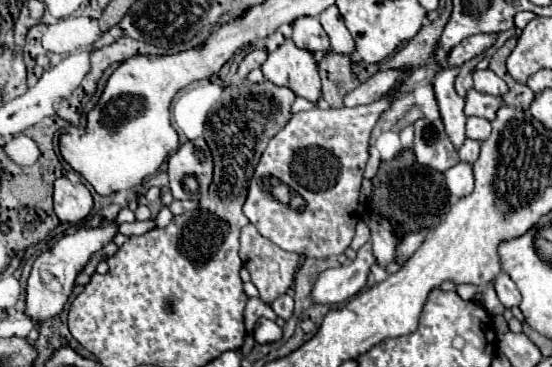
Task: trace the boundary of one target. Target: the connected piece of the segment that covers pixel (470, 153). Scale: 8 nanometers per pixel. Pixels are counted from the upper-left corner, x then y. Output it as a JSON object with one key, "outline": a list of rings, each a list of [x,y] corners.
{"outline":[[[466,139],[464,145],[458,149],[460,159],[468,161],[468,163],[474,163],[478,159],[478,153],[480,153],[480,141],[476,141],[476,139]]]}

